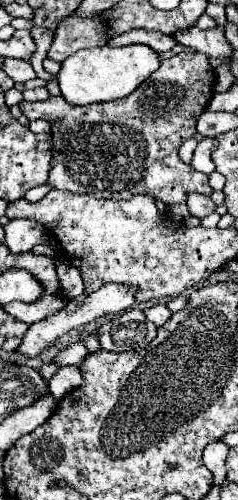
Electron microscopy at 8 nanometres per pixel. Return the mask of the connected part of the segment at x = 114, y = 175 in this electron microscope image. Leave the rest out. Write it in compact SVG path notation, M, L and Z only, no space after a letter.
M182 52L168 60L162 60L160 68L146 82L142 82L126 98L114 102L72 106L62 96L50 96L46 102L22 102L22 112L30 120L42 118L52 126L50 134L54 144L48 184L58 190L88 194L104 200L128 200L134 194L146 194L156 200L162 200L168 206L186 202L186 196L190 192L210 196L212 188L208 184L208 176L180 162L178 148L186 138L192 138L196 134L196 120L206 110L206 104L214 94L214 80L216 74L208 60L200 60L200 56L188 56L188 52Z

